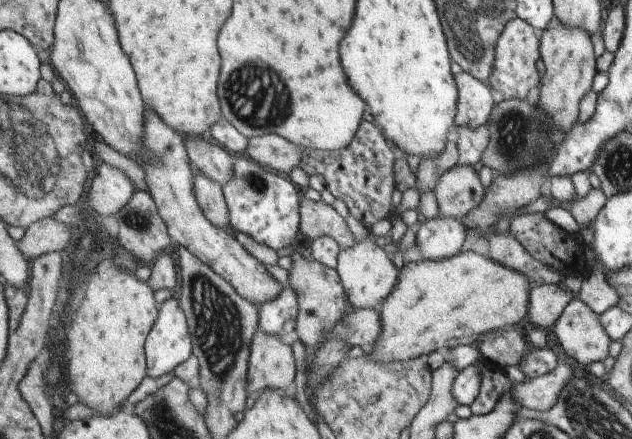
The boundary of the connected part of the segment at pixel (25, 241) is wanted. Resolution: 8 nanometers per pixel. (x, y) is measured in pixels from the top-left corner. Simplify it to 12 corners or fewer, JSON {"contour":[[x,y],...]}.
{"contour":[[54,217],[27,227],[18,247],[26,259],[63,253],[70,227]]}

